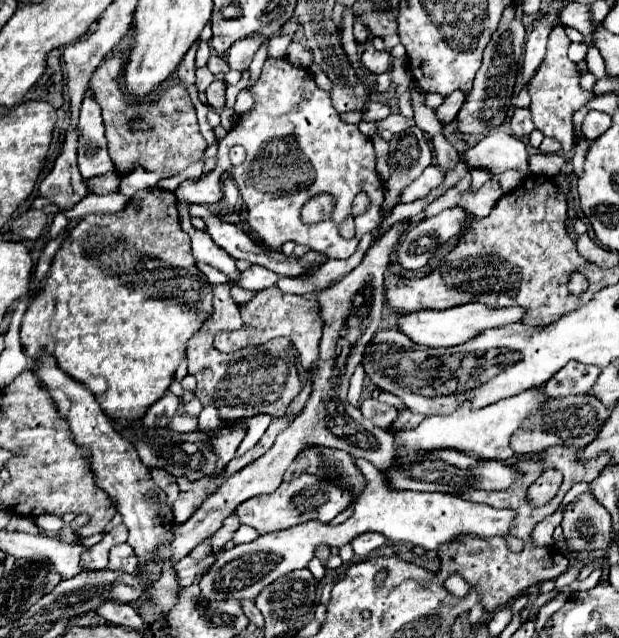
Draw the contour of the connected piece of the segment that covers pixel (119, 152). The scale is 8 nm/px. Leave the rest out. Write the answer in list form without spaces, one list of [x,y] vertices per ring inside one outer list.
[[[107,57],[91,79],[91,91],[97,103],[103,109],[105,135],[109,141],[109,155],[121,175],[125,175],[133,165],[141,165],[145,171],[163,173],[163,171],[183,171],[191,163],[203,159],[205,149],[209,147],[203,135],[199,133],[197,115],[193,101],[189,99],[187,89],[179,79],[169,79],[169,87],[161,93],[155,103],[131,103],[125,99],[125,93],[119,91],[119,77],[123,71],[123,57]]]

